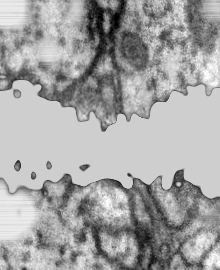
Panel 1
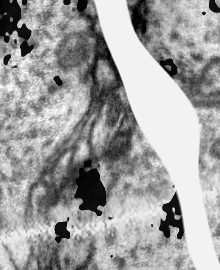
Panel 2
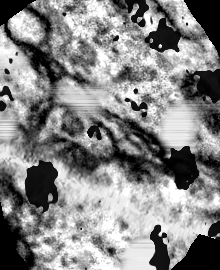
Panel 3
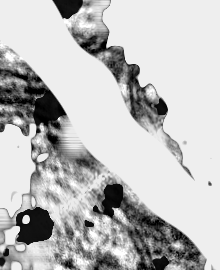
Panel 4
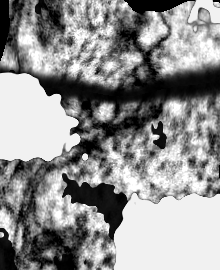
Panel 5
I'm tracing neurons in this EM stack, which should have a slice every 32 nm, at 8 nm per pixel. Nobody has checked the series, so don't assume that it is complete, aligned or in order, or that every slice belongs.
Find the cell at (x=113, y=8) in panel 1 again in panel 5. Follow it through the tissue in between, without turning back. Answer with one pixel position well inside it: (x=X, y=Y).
(x=153, y=28)

